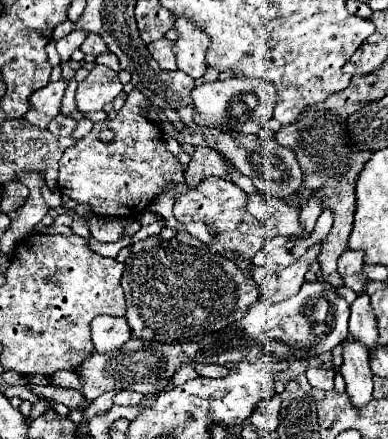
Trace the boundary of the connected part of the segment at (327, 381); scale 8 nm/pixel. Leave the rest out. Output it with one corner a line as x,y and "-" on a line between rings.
308,369
306,377
316,389
334,389
334,371
332,369

